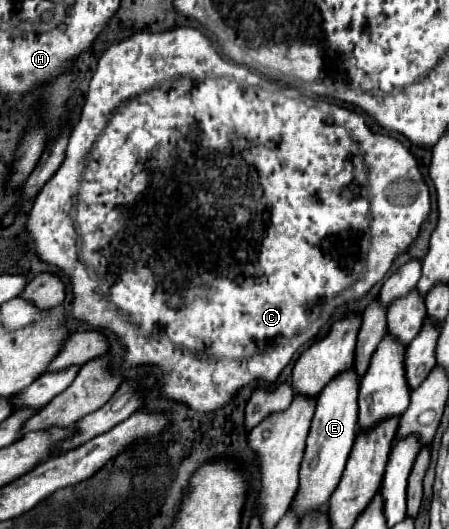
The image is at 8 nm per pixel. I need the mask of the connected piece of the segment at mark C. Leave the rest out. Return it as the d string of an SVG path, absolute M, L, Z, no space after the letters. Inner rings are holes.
M179 27L165 33L139 33L111 45L97 63L97 71L89 83L87 103L81 121L69 137L65 159L51 181L39 191L27 229L33 235L37 255L71 277L75 293L73 315L77 319L95 325L95 329L117 333L127 347L125 365L161 365L167 371L163 381L167 397L181 401L195 411L215 411L221 409L239 387L253 379L261 377L267 383L273 383L295 351L331 321L332 317L329 317L323 325L311 325L313 319L309 311L313 305L323 299L333 299L335 293L341 293L343 289L345 291L335 301L341 306L348 305L379 283L387 275L393 259L417 237L421 223L429 217L431 201L415 157L395 139L375 135L361 113L343 109L341 125L363 147L365 165L359 145L341 125L329 119L325 109L321 109L327 107L325 103L301 97L295 89L267 91L245 87L229 79L199 79L199 75L229 77L237 81L247 79L247 83L259 87L269 85L265 79L251 75L243 65L221 59L213 43L201 31L191 27ZM73 197L77 197L75 223L71 217ZM77 235L83 245L83 261L79 261ZM365 255L365 269L355 267Z

